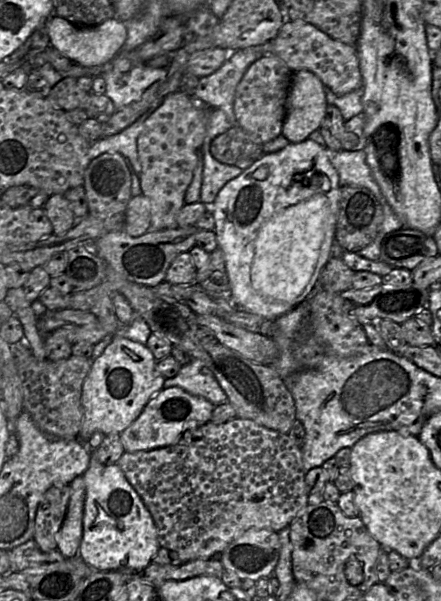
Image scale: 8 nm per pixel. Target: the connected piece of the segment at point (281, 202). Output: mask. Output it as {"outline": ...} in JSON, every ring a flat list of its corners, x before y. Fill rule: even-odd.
{"outline":[[307,139,302,142,290,143,282,150,274,153,263,154,241,175,229,181,218,193,212,205,206,205,207,210,214,216,218,248,225,257,226,271,230,282,230,297,240,309,256,314,267,320,275,320,307,300,320,278,327,262,331,258,331,247,335,241,337,217,340,205,340,183,336,169,330,159,330,152,317,142]]}

